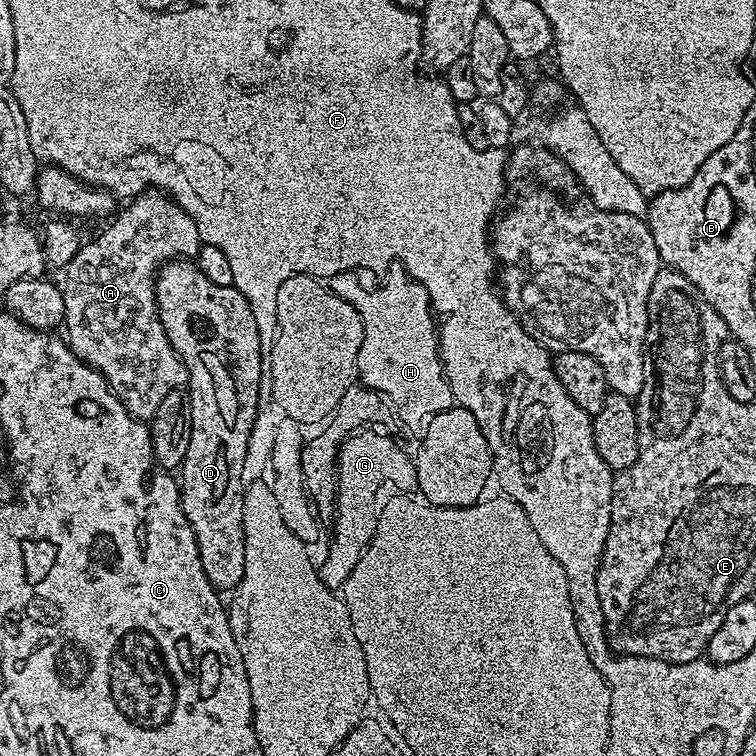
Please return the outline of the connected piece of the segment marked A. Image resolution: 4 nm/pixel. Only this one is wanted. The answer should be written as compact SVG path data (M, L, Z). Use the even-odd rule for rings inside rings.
M145 190L111 217L101 230L100 236L81 243L78 254L70 258L63 268L62 287L64 290L64 322L68 346L80 360L85 360L91 368L98 370L108 383L110 391L120 399L122 406L131 416L145 422L151 421L158 405L170 390L184 388L188 383L188 371L181 362L180 355L170 346L166 330L160 321L160 311L156 305L156 273L169 260L195 258L199 254L202 241L198 226L182 206L172 201L163 190Z

